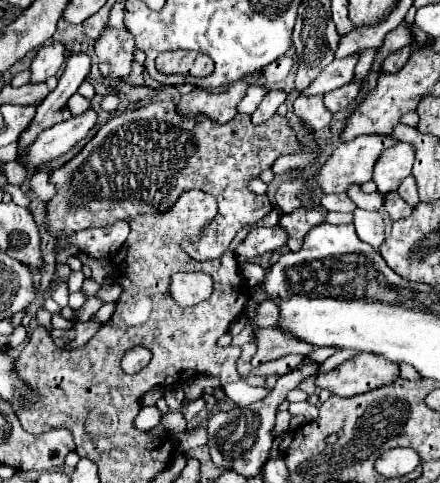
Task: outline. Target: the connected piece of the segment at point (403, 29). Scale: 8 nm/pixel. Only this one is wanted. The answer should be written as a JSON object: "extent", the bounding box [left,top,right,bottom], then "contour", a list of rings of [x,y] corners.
{"extent":[372,23,412,71],"contour":[[[400,23],[394,31],[390,31],[390,33],[384,37],[384,43],[382,43],[380,51],[378,51],[378,57],[376,57],[374,65],[372,65],[372,69],[374,69],[374,71],[380,71],[380,63],[382,63],[382,59],[384,59],[384,57],[388,57],[390,53],[394,53],[394,51],[398,51],[398,49],[402,49],[402,47],[410,45],[412,35],[410,35],[408,27],[410,27],[410,25]]]}

